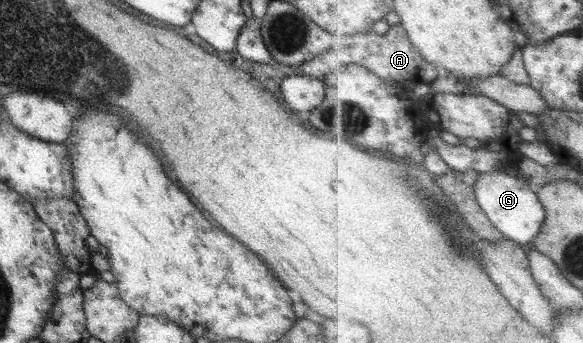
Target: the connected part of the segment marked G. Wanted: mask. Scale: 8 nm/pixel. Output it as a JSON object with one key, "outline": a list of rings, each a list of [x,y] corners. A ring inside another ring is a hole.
{"outline":[[[484,171],[480,173],[476,189],[482,208],[496,227],[506,235],[506,238],[532,247],[549,219],[549,212],[542,203],[537,188],[519,175],[512,176],[502,171]]]}

